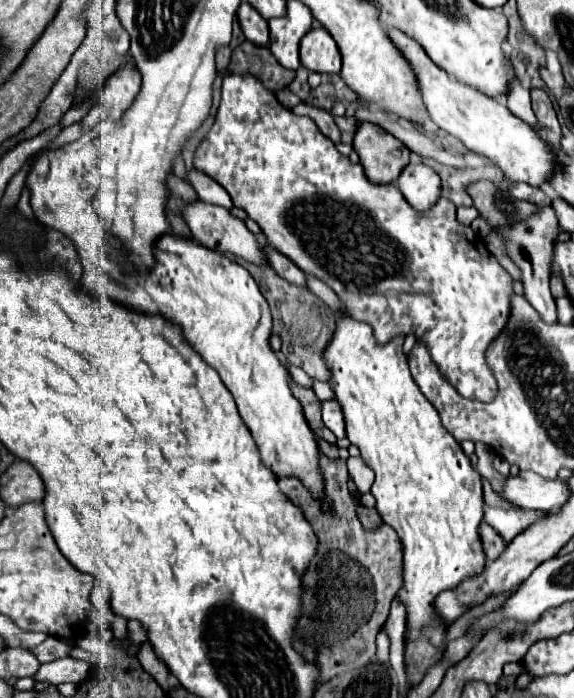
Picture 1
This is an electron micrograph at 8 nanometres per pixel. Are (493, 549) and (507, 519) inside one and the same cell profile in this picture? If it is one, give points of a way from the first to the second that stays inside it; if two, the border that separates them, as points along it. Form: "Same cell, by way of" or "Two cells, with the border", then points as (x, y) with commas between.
Two cells, with the border (484, 521), (487, 524), (490, 524), (508, 543)

